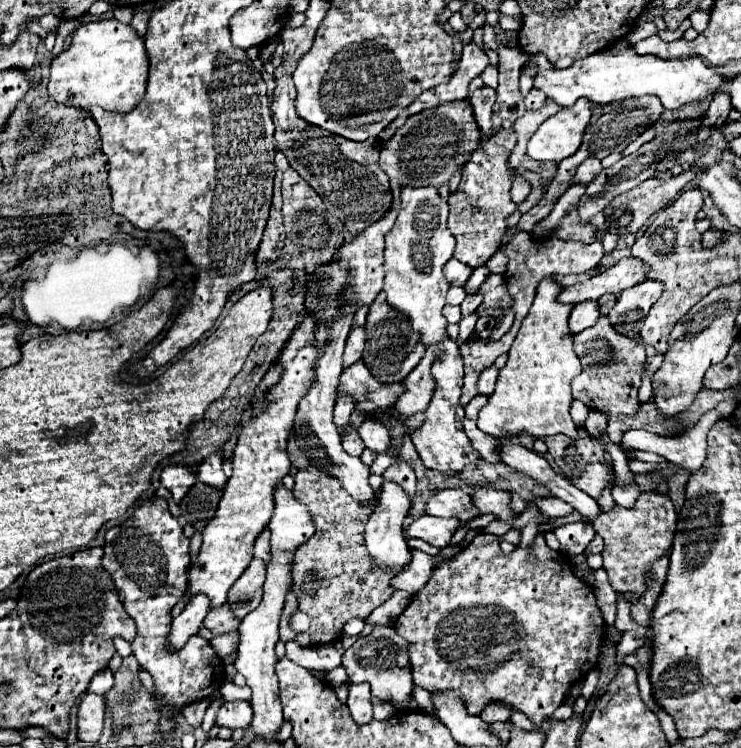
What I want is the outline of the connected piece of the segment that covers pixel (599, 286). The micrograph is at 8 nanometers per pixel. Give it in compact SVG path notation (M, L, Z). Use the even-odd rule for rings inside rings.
M624 257L616 265L608 267L606 271L594 275L586 283L578 283L572 287L566 287L558 299L562 303L582 303L600 299L606 293L622 293L628 287L634 287L636 283L644 281L648 273L648 265L642 259L636 257Z

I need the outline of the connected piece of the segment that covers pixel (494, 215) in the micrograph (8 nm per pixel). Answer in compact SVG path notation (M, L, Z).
M512 129L498 131L492 137L486 137L478 149L472 153L470 161L464 165L462 179L458 185L458 191L448 199L450 215L448 215L448 229L456 237L456 249L454 257L470 267L486 265L486 261L500 249L502 237L506 233L504 219L514 213L526 213L530 207L534 207L540 201L540 177L528 173L528 181L536 187L532 187L532 193L522 201L514 203L510 199L510 187L512 187L512 171L506 167L506 159L510 151L516 145L516 133Z

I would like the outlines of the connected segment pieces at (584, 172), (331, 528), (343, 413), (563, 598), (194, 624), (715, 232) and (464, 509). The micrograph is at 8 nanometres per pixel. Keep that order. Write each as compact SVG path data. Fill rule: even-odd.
M590 157L590 159L582 161L582 163L576 167L576 175L574 175L574 179L572 179L572 185L576 185L576 183L588 185L600 171L602 171L600 161L594 159L594 157Z
M304 467L294 477L294 497L302 505L308 505L312 523L316 525L314 535L296 547L292 563L294 591L298 595L298 609L308 613L310 629L296 635L302 647L312 647L320 643L332 643L342 637L342 625L350 617L366 619L379 607L395 589L391 580L396 573L376 571L364 547L364 527L372 513L372 507L362 507L356 503L340 483L318 471L316 467ZM344 605L348 607L348 617L344 617Z
M340 395L334 405L334 421L338 431L350 421L350 413L354 409L354 399L348 399L348 395Z
M482 533L482 535L476 535L472 539L472 543L466 549L462 549L458 555L454 555L450 561L444 561L444 563L440 563L432 569L430 581L416 595L412 595L410 605L404 609L404 613L394 623L396 631L410 643L410 665L412 665L414 683L418 687L428 689L430 693L456 691L464 699L464 703L468 707L468 713L472 713L472 715L478 715L490 701L502 701L508 707L526 713L534 723L542 723L548 715L552 715L558 709L558 705L564 703L564 699L566 699L568 691L572 689L572 685L582 681L588 675L588 671L598 665L600 647L604 643L604 633L606 633L604 631L606 623L604 623L602 613L596 605L596 595L594 595L592 587L588 583L584 583L582 579L578 579L572 571L572 565L568 561L568 557L564 557L564 553L560 553L560 551L552 551L546 545L544 537L540 537L540 535L536 535L536 541L534 541L534 555L536 555L536 559L530 561L528 559L528 549L522 549L522 547L516 547L514 553L504 555L500 551L500 545L498 545L494 535ZM474 663L498 663L498 665L492 671L480 671L480 669L474 669Z
M196 593L194 599L186 605L186 609L172 621L172 631L168 637L172 649L180 649L192 635L198 633L198 627L202 625L208 609L210 599L204 593Z
M708 229L702 233L702 239L700 239L704 249L710 249L722 241L724 241L724 231L720 231L720 229Z
M461 489L436 491L426 505L426 515L434 515L434 517L458 515L462 525L480 516L472 503L471 495Z

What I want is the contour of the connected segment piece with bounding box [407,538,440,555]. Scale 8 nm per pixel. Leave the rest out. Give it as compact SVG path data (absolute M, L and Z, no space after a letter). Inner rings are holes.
M410 539L407 541L407 544L411 549L421 550L430 555L437 555L440 551L440 549L438 549L437 547L431 546L421 539Z

